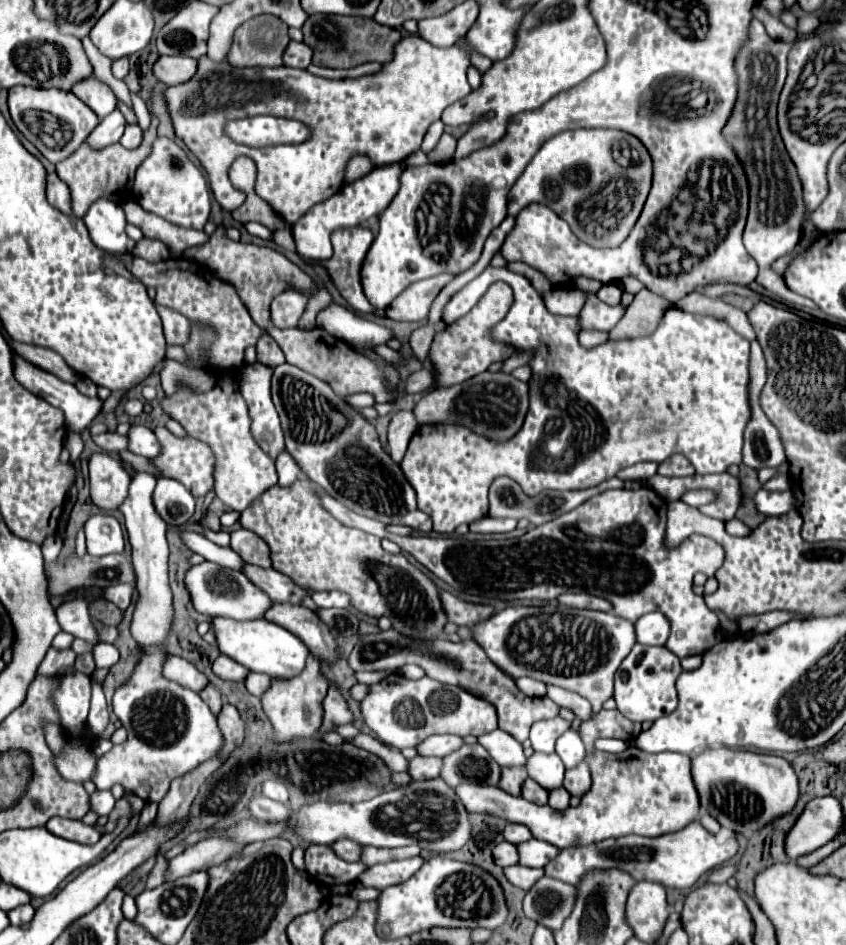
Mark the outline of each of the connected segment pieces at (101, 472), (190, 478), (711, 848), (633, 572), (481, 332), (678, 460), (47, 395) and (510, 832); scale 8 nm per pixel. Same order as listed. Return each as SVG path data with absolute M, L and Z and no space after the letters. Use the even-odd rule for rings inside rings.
M107 452L93 454L89 458L89 476L93 502L105 510L117 510L127 498L127 486L131 480L123 462Z
M159 426L153 430L157 436L159 436L159 442L163 444L163 452L161 456L157 456L153 462L155 466L161 470L161 474L165 478L173 478L173 480L179 480L181 484L185 484L195 496L205 496L207 492L213 490L213 470L215 470L215 454L213 450L209 448L209 444L193 438L193 436L185 436L185 438L179 438L179 436L173 436L167 428Z
M695 822L683 828L683 832L673 832L667 836L621 836L619 840L605 840L603 844L595 844L591 848L565 848L559 852L555 862L547 864L545 876L575 884L575 880L579 880L579 876L583 876L587 868L611 868L611 864L615 864L615 868L627 868L627 872L631 872L631 876L635 876L637 880L655 880L665 888L689 890L703 874L731 860L737 850L739 842L735 840L735 836L725 842L717 842L717 838L709 830Z
M607 490L585 504L577 506L575 510L553 518L541 526L531 528L521 538L513 540L481 540L481 542L467 542L463 538L451 536L397 536L391 534L385 524L379 520L361 516L339 504L335 498L321 494L323 506L345 526L355 526L363 532L375 534L379 538L389 538L395 542L403 552L415 556L427 570L431 570L437 578L447 582L457 592L467 592L483 598L501 598L501 600L555 600L559 594L565 592L587 592L599 598L605 598L613 604L613 612L629 622L637 622L647 612L663 612L663 616L671 624L671 636L667 640L667 648L675 652L679 658L701 654L715 646L721 640L719 618L711 612L703 600L693 592L693 576L697 572L713 574L719 570L725 560L723 548L713 538L691 535L682 544L681 548L665 550L663 536L665 536L665 522L667 522L667 506L627 506L627 490Z
M496 282L489 287L486 295L467 313L467 317L460 318L457 322L448 325L445 332L434 336L429 356L435 364L435 370L439 372L437 374L439 386L453 386L453 384L465 382L465 380L485 372L493 362L503 362L513 354L511 346L495 344L487 336L487 328L491 328L491 324L497 324L508 313L513 300L511 287L503 282Z
M671 456L671 460L661 462L659 474L663 476L691 476L695 470L691 468L691 462L687 462L685 456Z
M15 356L15 378L17 378L27 390L31 390L31 392L35 392L37 396L41 396L43 400L47 400L51 406L61 408L63 414L65 414L65 424L67 424L67 428L69 428L71 432L83 434L83 432L89 428L89 424L93 422L93 418L99 414L99 408L101 408L101 400L99 400L99 398L87 398L87 396L83 396L83 394L75 388L75 384L65 382L65 380L57 378L55 374L49 374L49 372L41 370L41 368L29 364L29 362L23 360L21 356Z
M507 824L503 834L505 834L505 840L511 842L511 844L521 844L521 842L527 842L527 840L533 838L531 830L523 824Z

